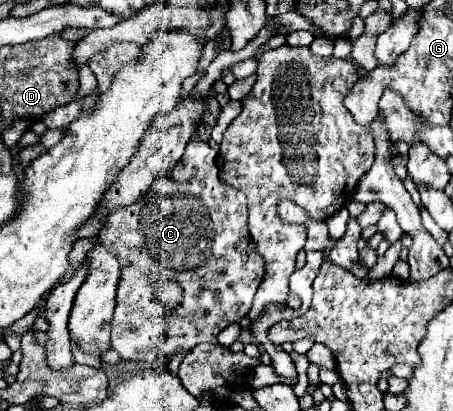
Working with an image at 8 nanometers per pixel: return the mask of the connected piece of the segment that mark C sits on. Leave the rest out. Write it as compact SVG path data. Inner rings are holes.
M193 137L187 143L183 157L177 161L169 177L151 183L145 195L133 205L119 207L107 215L99 239L121 263L121 281L117 287L117 307L111 321L111 347L129 361L159 363L169 359L177 349L191 351L199 343L217 343L217 335L231 323L247 317L259 281L263 279L265 265L251 245L249 261L249 229L247 229L247 197L243 191L227 187L217 169L217 151L203 139ZM175 281L183 289L181 305L165 309L157 299L155 283Z

